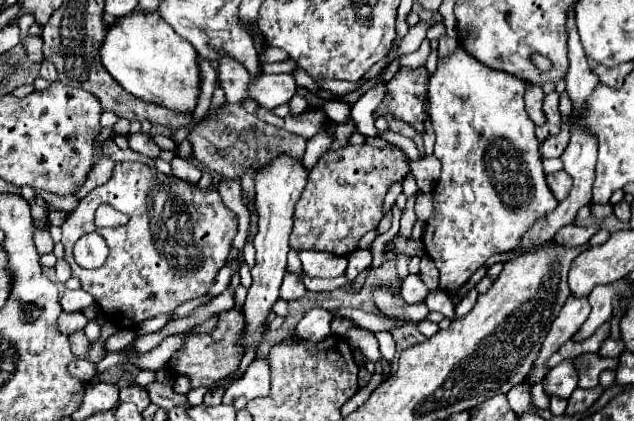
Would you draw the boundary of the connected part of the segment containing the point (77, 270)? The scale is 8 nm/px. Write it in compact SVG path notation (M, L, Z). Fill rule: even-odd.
M115 163L113 175L107 183L101 187L95 187L85 199L79 201L79 205L69 213L67 221L63 223L63 247L65 247L65 259L73 269L73 277L81 281L81 287L95 297L95 303L103 311L103 315L113 321L115 325L123 329L135 329L141 321L155 317L159 313L171 315L181 303L201 297L209 293L215 275L219 269L227 263L231 241L237 235L237 215L227 209L215 189L201 191L197 185L189 185L187 181L181 181L177 177L161 175L141 163ZM99 205L111 205L113 209L127 213L131 219L123 227L105 227L99 229L93 223L93 215ZM91 231L99 231L109 247L109 257L103 267L95 271L87 271L79 267L71 255L71 249L75 241Z

